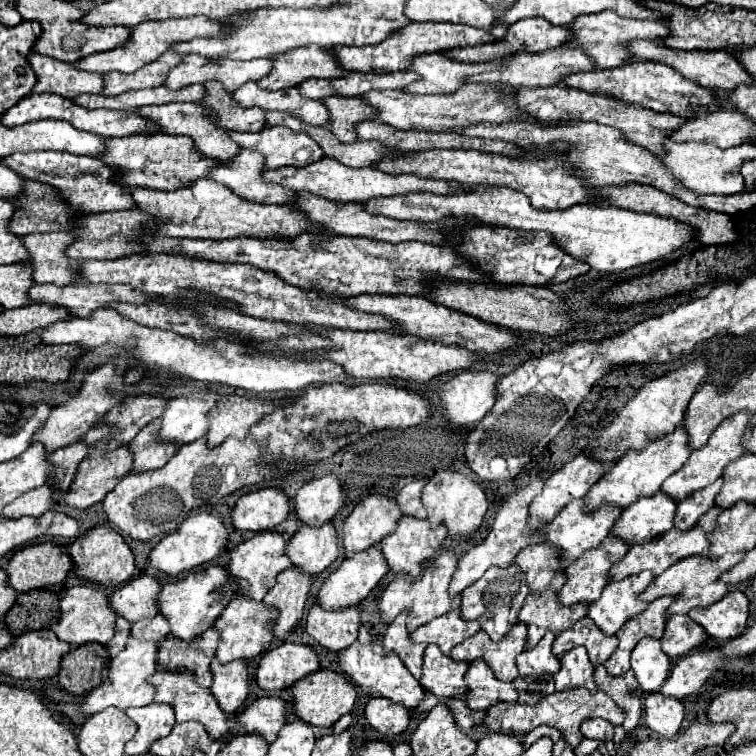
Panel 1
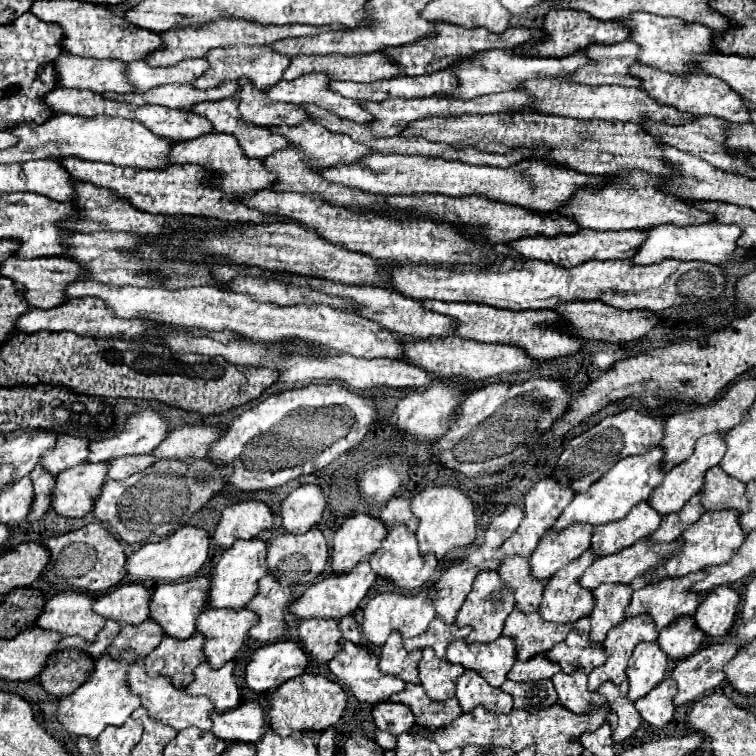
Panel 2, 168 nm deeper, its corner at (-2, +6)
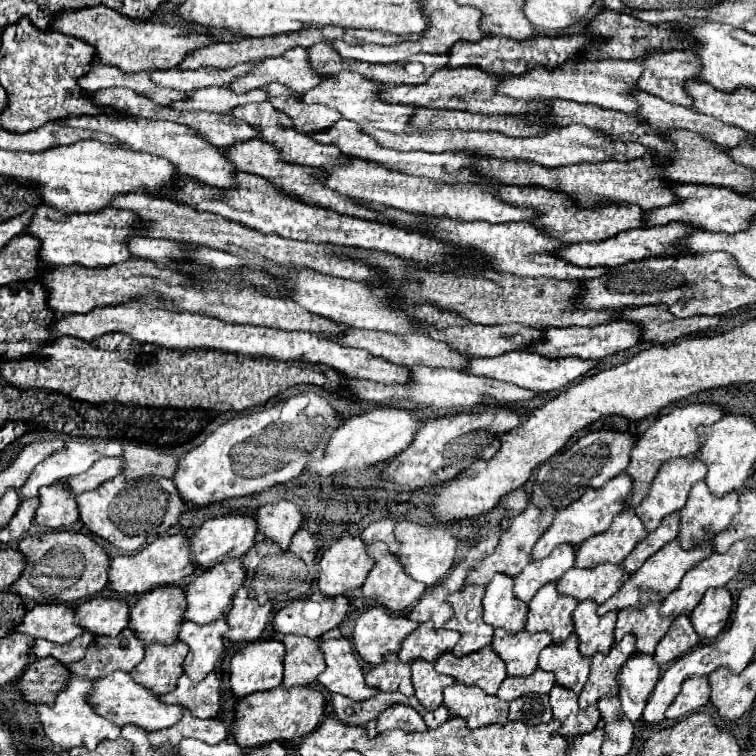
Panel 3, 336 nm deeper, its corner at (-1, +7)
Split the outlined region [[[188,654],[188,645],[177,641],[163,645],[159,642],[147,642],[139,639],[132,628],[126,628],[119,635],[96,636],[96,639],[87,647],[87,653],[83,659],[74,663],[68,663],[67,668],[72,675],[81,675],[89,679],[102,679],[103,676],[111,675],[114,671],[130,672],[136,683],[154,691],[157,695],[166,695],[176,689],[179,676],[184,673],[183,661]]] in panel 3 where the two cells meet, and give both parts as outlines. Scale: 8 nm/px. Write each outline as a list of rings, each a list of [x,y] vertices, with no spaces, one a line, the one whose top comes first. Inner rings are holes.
[[[126,628],[119,635],[96,636],[83,659],[68,663],[67,668],[72,675],[89,679],[102,679],[118,670],[130,672],[143,662],[145,645],[132,628]]]
[[[180,641],[169,645],[147,642],[144,647],[143,662],[130,671],[134,681],[157,695],[175,690],[179,676],[184,673],[183,661],[188,654],[188,645]]]

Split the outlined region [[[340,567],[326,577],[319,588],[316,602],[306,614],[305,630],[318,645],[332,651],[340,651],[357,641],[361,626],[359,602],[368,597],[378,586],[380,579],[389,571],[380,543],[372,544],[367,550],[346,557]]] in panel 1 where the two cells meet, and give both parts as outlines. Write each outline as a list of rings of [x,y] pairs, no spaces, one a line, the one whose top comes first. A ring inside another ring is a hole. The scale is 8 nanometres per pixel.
[[[380,543],[372,544],[367,550],[346,557],[340,567],[326,577],[319,588],[316,602],[325,610],[344,609],[346,606],[359,605],[378,586],[380,579],[389,571],[386,558],[383,557]]]
[[[315,603],[306,614],[304,628],[318,645],[340,651],[357,641],[361,615],[359,605],[325,610],[321,604]]]

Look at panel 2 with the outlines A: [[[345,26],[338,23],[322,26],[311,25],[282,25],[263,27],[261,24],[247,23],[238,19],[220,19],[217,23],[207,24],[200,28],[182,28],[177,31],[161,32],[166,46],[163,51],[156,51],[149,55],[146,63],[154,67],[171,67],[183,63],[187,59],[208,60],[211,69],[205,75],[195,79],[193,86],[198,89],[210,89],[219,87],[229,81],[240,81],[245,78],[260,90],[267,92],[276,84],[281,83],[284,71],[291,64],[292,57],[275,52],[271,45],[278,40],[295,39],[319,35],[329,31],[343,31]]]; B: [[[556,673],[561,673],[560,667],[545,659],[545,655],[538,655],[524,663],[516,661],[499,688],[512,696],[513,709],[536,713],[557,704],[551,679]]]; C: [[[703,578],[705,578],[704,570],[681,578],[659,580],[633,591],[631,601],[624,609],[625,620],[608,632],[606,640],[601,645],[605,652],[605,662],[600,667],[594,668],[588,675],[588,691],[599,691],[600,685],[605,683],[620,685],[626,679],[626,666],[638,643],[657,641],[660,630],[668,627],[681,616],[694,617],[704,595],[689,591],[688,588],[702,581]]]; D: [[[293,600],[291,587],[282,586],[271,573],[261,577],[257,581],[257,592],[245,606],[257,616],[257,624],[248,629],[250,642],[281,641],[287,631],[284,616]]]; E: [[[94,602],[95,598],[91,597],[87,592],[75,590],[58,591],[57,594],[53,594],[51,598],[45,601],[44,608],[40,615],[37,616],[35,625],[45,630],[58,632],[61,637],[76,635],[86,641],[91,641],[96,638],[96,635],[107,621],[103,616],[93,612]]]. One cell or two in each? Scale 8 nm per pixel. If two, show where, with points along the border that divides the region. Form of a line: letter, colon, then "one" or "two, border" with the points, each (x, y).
A: two, border (270, 46), (239, 45), (215, 47), (205, 57)
B: two, border (507, 679), (511, 679), (514, 682), (550, 679)
C: two, border (625, 619), (639, 614), (646, 614), (659, 632)
D: one
E: one

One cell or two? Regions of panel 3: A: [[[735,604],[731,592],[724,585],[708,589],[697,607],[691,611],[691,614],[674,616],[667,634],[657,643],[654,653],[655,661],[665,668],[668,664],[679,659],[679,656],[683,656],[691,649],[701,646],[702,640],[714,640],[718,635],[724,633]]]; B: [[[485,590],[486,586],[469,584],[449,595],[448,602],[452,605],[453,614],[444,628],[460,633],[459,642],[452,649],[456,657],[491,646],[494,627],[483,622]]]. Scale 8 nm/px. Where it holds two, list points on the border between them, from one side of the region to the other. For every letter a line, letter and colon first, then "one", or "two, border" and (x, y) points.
A: two, border (688, 615), (692, 627), (702, 639)
B: one

